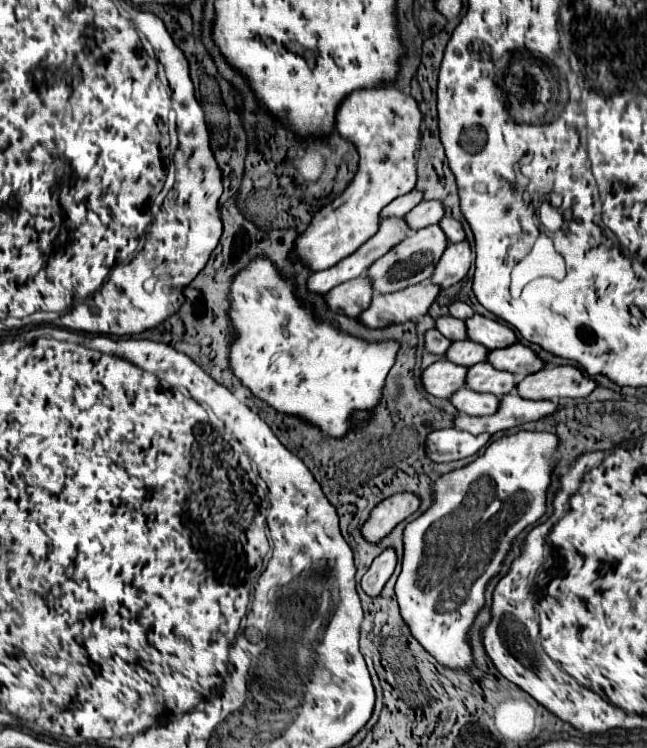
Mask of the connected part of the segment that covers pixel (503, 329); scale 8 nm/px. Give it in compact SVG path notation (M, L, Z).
M474 314L470 320L466 320L466 328L468 328L468 338L486 346L488 350L508 348L518 342L518 338L510 326L506 326L504 322L498 322L498 320L484 318L480 314Z

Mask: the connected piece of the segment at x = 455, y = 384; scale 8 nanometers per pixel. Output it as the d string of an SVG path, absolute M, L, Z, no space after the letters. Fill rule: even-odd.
M438 360L428 366L422 374L422 382L428 394L438 398L450 398L458 388L464 386L468 368L452 364L450 360Z

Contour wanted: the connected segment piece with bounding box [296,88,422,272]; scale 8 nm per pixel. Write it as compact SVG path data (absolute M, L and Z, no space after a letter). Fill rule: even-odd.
M362 88L342 100L336 112L336 130L356 144L360 166L346 190L320 212L296 240L296 256L310 268L326 270L354 254L370 240L380 224L380 212L394 198L408 194L416 186L416 150L420 140L422 112L416 100L396 88Z

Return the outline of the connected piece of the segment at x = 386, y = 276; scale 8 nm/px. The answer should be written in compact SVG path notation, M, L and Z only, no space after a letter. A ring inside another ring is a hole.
M432 224L428 228L412 232L404 242L398 244L398 248L392 248L392 252L388 252L380 260L376 260L376 264L372 264L372 268L368 270L368 276L372 276L376 292L380 292L380 294L398 292L410 284L418 284L422 280L432 278L434 268L440 262L446 248L448 248L448 238L446 238L444 230L438 224Z

